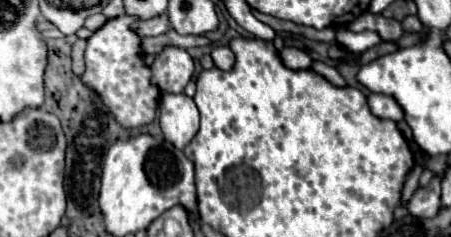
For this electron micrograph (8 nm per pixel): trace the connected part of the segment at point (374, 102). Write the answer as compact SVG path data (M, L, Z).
M369 94L367 102L369 102L371 112L375 112L375 116L387 118L387 120L393 120L393 122L401 122L403 120L403 108L397 104L397 100L393 96Z

